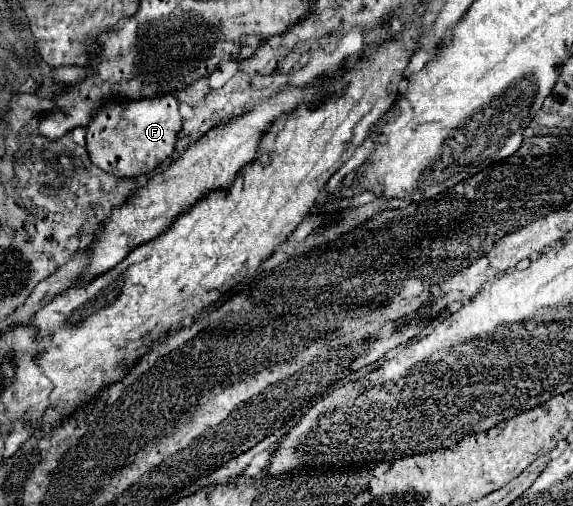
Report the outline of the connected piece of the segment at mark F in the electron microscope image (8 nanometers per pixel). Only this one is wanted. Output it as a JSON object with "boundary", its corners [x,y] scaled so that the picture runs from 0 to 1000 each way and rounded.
{"boundary":[[[300,186],[230,202],[188,202],[188,209],[154,245],[150,296],[161,324],[209,352],[237,352],[276,332],[276,324],[300,308],[311,261],[318,257],[311,209],[314,202]]]}

